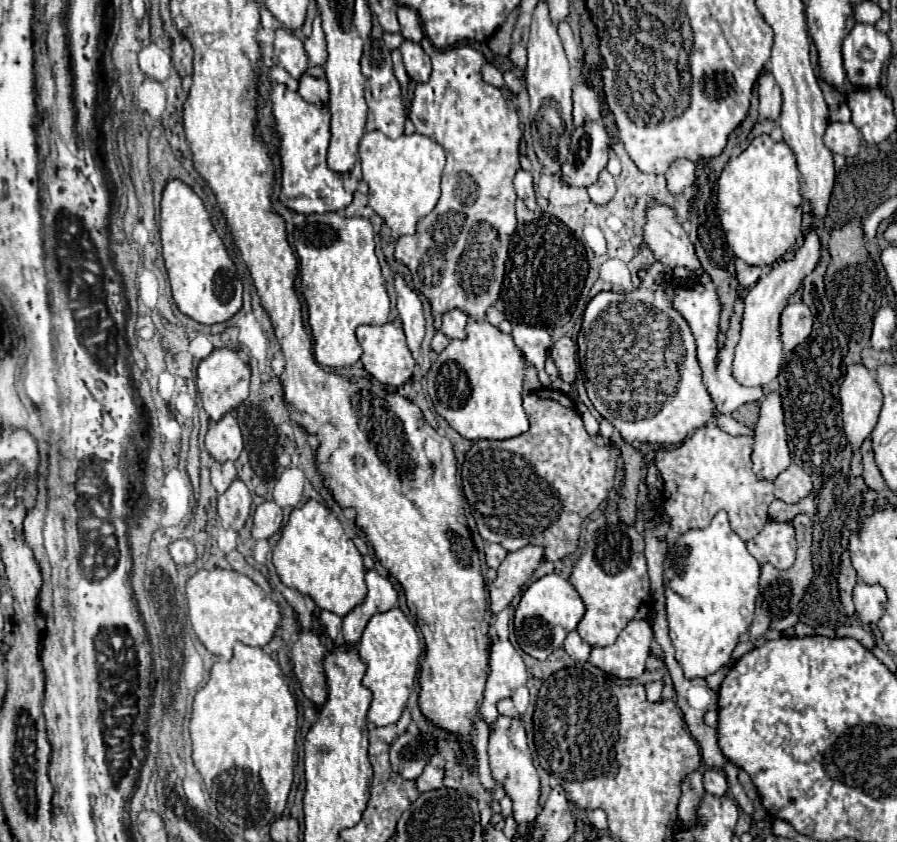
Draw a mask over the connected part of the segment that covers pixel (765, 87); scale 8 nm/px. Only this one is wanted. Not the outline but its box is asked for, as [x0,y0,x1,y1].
[759,72,781,120]

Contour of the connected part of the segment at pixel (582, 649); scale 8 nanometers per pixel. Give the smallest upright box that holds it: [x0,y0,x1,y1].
[563,630,591,660]

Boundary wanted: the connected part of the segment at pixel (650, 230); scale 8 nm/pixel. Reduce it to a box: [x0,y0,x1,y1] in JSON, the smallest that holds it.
[643,202,703,274]

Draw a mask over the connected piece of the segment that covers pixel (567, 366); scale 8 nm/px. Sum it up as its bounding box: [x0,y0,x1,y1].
[551,338,577,384]

